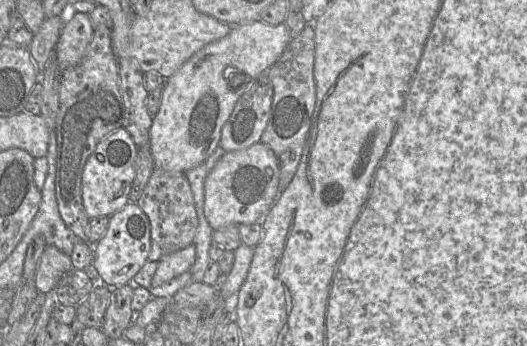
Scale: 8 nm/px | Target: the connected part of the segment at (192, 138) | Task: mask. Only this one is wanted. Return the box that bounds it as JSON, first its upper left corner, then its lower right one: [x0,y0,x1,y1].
[149,19,291,173]

